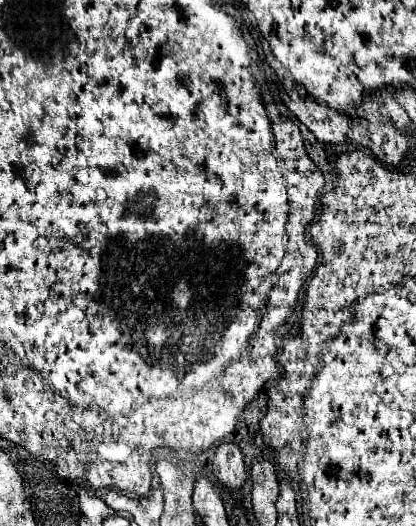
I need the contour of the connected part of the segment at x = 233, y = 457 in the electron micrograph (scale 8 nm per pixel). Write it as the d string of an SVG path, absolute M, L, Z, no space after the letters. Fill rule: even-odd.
M220 443L216 447L216 455L212 459L214 475L224 485L238 489L246 481L246 467L244 467L244 455L236 443Z

